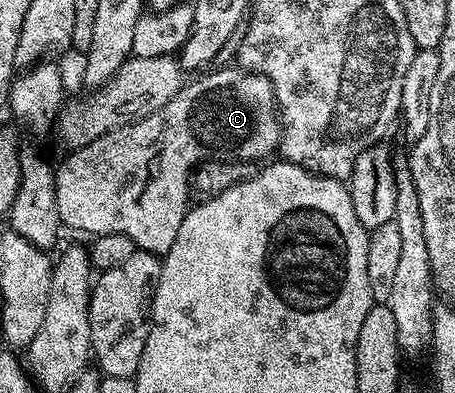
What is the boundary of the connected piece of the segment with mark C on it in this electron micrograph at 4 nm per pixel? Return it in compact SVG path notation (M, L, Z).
M233 68L234 70L214 70L211 69L209 72L211 74L203 73L201 76L203 78L198 78L195 82L187 81L185 85L183 85L182 91L176 96L172 96L172 100L168 100L168 104L164 104L164 108L160 108L149 114L148 116L139 119L138 122L132 122L128 126L121 126L120 128L116 128L115 130L110 130L104 136L100 136L96 140L92 140L88 143L87 146L81 146L78 150L70 150L67 153L67 158L63 160L62 163L57 163L55 172L54 172L54 187L56 188L56 212L58 213L58 221L61 223L63 227L66 226L70 230L83 230L84 233L90 234L89 236L97 236L100 234L119 234L120 236L128 236L135 244L135 247L139 250L146 250L149 254L156 254L159 256L164 256L168 252L168 248L172 248L172 240L176 240L176 232L180 232L180 224L186 218L186 212L188 207L192 202L192 191L190 188L190 176L194 173L195 168L197 168L202 162L211 162L214 158L220 158L223 160L229 160L232 162L244 162L247 164L255 164L254 162L261 163L263 160L269 159L271 155L277 151L278 141L282 139L282 124L280 121L280 111L278 109L278 102L274 98L274 89L272 88L272 84L269 82L263 74L253 74L251 70L243 70L241 68Z

